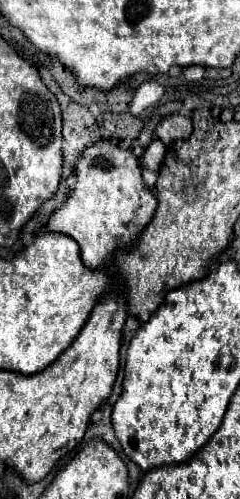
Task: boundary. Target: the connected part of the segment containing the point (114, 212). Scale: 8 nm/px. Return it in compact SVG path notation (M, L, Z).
M111 141L87 147L75 163L75 175L75 189L69 193L65 205L53 211L47 227L77 241L85 267L109 267L113 253L119 247L129 247L151 221L157 199L141 177L139 159L129 149Z

